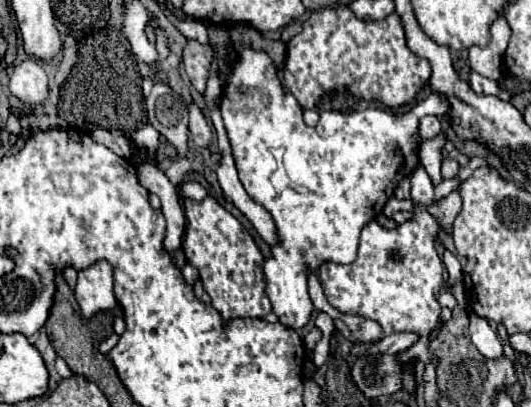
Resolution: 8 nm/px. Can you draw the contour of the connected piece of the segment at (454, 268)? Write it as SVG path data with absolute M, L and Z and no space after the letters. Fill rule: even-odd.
M445 250L445 254L443 254L443 262L445 262L445 268L447 268L447 272L449 272L449 278L447 278L447 288L451 290L455 284L463 282L463 270L461 270L459 260L457 260L457 258L455 258L449 250Z

